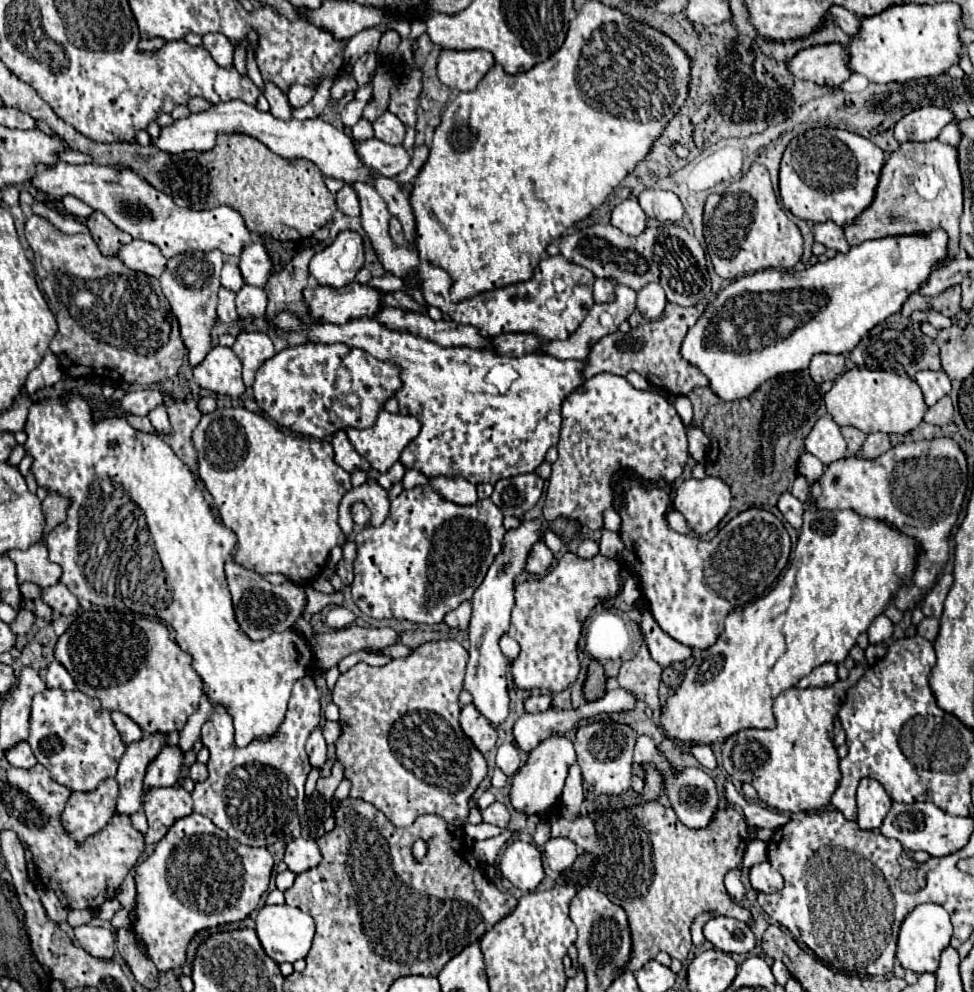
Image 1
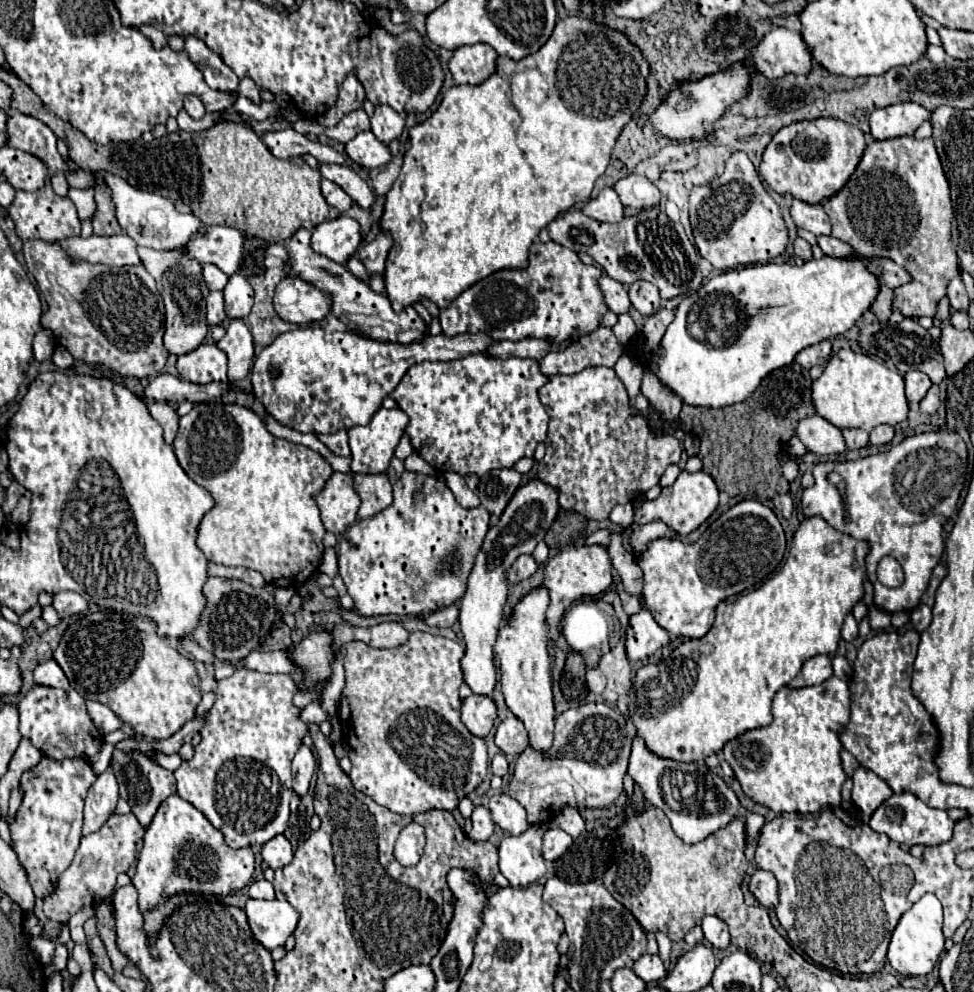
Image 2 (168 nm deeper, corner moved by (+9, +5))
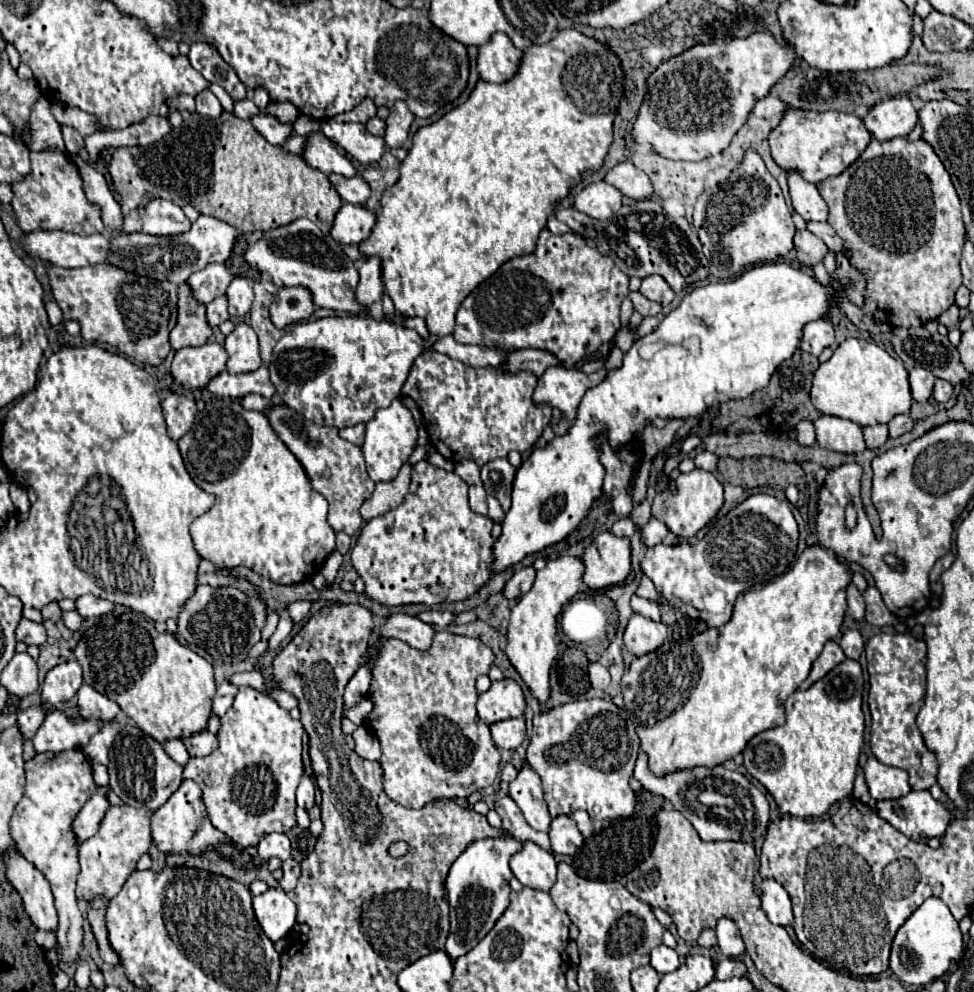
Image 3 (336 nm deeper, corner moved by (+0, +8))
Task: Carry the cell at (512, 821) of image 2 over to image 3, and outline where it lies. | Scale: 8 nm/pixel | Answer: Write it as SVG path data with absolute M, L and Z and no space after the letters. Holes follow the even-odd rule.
M528 764L522 766L522 770L518 772L518 778L514 782L510 782L508 788L510 798L516 802L516 806L522 810L524 820L540 832L548 832L550 828L550 814L548 814L548 806L542 798L542 786L540 786L540 778L534 770L530 770Z

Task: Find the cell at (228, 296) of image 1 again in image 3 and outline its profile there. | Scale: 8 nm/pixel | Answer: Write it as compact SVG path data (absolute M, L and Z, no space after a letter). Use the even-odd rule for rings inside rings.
M218 296L218 300L212 300L208 304L208 324L212 328L222 324L228 318L230 318L230 314L228 314L228 300L226 300L226 296Z

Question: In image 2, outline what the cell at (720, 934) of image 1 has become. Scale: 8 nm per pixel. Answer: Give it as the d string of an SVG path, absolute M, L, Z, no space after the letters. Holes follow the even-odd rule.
M707 915L707 917L703 919L701 927L703 927L705 939L707 939L713 947L717 947L717 949L727 949L727 947L729 947L729 929L727 929L727 925L725 925L721 919L717 919L717 917L713 917L713 915Z

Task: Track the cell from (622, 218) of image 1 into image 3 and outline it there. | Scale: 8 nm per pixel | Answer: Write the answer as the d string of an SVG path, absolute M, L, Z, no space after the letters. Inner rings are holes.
M594 182L574 198L574 208L596 220L608 220L618 212L620 206L622 192L606 182Z

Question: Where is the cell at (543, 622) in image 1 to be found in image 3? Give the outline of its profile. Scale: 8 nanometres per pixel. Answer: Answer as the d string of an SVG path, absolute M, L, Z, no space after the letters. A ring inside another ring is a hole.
M602 532L582 554L582 582L590 590L604 590L626 580L630 574L630 540Z

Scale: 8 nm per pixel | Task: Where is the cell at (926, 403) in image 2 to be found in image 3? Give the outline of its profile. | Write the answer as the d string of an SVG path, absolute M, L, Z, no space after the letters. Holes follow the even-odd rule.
M936 380L936 386L934 386L934 394L932 394L932 398L934 398L936 402L944 404L944 402L950 400L950 396L952 396L952 384L946 382L946 380Z

